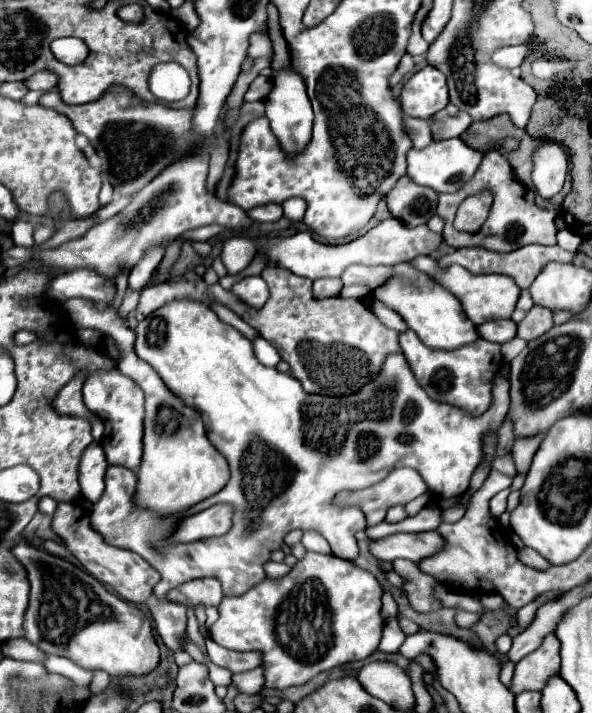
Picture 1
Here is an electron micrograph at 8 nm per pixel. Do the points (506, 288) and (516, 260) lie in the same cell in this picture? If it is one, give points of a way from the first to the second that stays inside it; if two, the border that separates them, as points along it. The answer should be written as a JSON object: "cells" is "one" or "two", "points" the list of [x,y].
{"cells":"two","points":[[436,257],[436,262],[442,270],[459,264],[469,273],[474,273],[475,275],[493,273],[508,275],[517,282],[517,285],[522,290]]}

